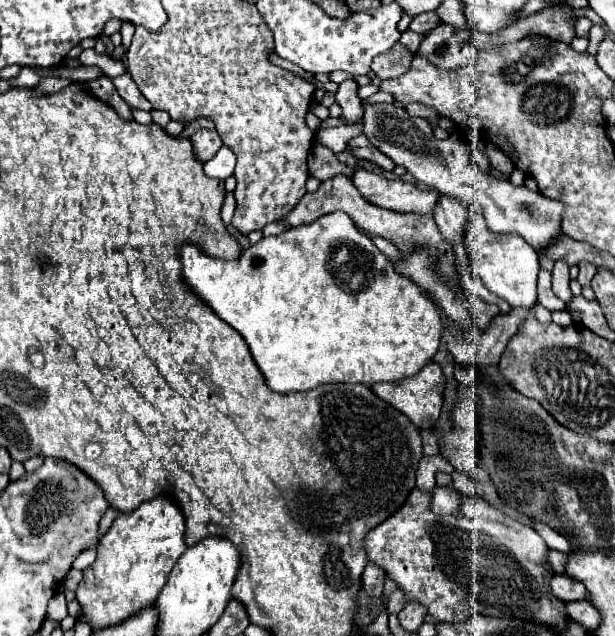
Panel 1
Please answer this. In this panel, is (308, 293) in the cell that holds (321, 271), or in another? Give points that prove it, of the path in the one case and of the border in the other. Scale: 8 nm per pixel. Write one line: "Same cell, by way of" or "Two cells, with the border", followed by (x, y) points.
Same cell, by way of (307, 279)

